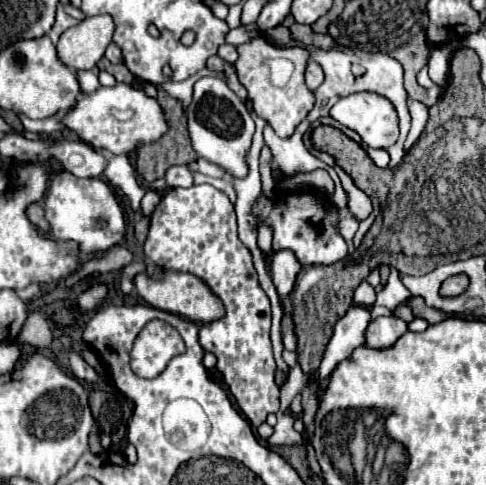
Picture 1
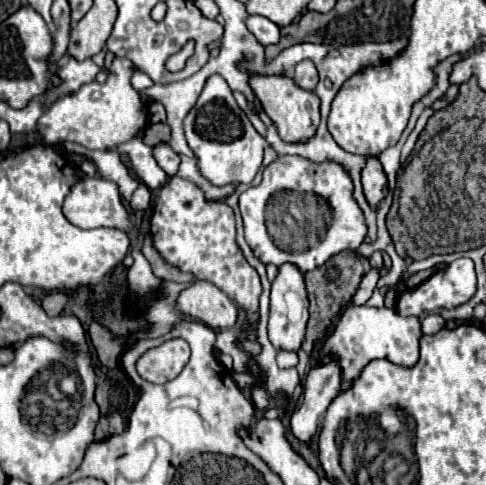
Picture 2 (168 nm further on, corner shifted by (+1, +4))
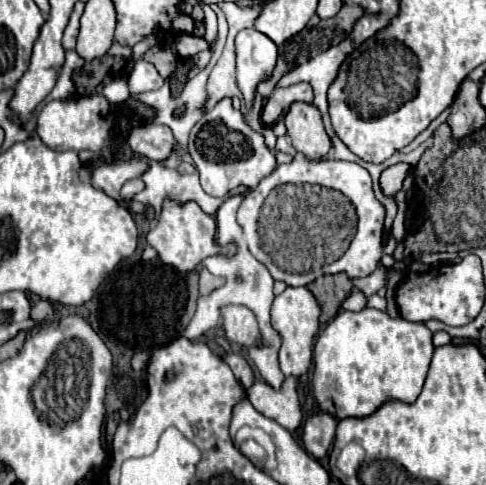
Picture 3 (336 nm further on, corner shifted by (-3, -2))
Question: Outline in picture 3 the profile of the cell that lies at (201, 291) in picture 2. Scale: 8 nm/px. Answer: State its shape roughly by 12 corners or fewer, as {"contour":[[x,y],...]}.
{"contour":[[224,307],[226,339],[252,347],[260,339],[256,317],[246,307]]}

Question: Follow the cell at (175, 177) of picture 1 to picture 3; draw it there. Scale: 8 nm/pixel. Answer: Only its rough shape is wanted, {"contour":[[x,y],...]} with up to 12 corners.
{"contour":[[134,125],[128,145],[152,161],[166,159],[174,135],[166,125]]}

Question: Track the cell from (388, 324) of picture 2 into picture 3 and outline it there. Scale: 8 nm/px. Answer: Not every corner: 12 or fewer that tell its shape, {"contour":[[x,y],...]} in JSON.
{"contour":[[370,307],[318,335],[312,391],[336,421],[414,403],[424,323]]}

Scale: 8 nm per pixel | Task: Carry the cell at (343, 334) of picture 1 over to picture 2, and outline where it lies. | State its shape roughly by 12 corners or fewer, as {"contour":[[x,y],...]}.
{"contour":[[336,357],[304,379],[304,401],[290,419],[310,441],[330,401],[340,393]]}

